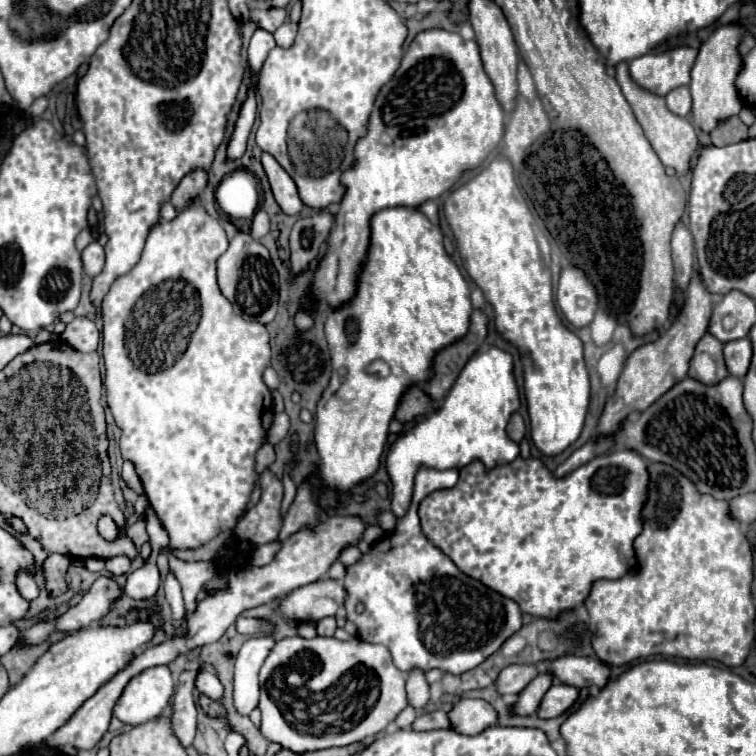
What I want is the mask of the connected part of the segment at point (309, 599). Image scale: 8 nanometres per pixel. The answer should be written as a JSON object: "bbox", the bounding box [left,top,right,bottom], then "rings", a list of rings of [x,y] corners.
{"bbox":[279,578,345,620],"rings":[[[321,578],[313,584],[293,590],[287,598],[279,600],[279,610],[295,620],[321,620],[335,616],[345,604],[345,588],[333,578]]]}

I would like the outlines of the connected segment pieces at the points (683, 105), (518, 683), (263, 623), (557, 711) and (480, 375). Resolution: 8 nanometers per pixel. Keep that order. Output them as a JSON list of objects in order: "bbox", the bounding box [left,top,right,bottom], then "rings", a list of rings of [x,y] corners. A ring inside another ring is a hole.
[{"bbox":[667,86,691,116],"rings":[[[679,86],[675,90],[671,90],[667,96],[667,108],[677,114],[677,116],[689,116],[691,112],[691,94],[689,94],[689,88],[687,86]]]},{"bbox":[497,664,539,696],"rings":[[[511,664],[501,670],[497,680],[497,690],[503,696],[521,694],[537,674],[539,670],[535,664]]]},{"bbox":[237,616,273,636],"rings":[[[239,616],[237,618],[237,630],[241,634],[249,634],[249,636],[257,636],[257,634],[271,634],[273,632],[273,624],[265,618],[245,618]]]},{"bbox":[537,682,579,718],"rings":[[[555,682],[555,684],[547,690],[547,694],[545,694],[545,698],[543,698],[541,706],[539,706],[537,716],[541,716],[541,718],[561,716],[563,712],[567,712],[567,710],[575,704],[577,698],[579,698],[579,690],[577,690],[577,688],[573,688],[573,686],[569,686],[569,684]]]},{"bbox":[387,348,521,518],"rings":[[[491,348],[491,350],[475,354],[461,370],[459,378],[449,390],[449,396],[445,398],[445,404],[437,412],[421,420],[411,432],[401,434],[399,440],[391,446],[387,454],[387,472],[393,484],[393,492],[391,492],[393,514],[397,518],[405,516],[405,508],[409,508],[409,500],[413,496],[413,480],[415,480],[417,468],[421,466],[433,468],[433,470],[451,470],[451,468],[461,470],[469,466],[471,462],[479,460],[487,470],[493,470],[497,466],[513,462],[519,456],[519,444],[515,444],[507,436],[507,424],[509,424],[511,414],[517,412],[519,406],[521,406],[521,400],[519,400],[519,388],[513,376],[513,356],[501,348]]]}]

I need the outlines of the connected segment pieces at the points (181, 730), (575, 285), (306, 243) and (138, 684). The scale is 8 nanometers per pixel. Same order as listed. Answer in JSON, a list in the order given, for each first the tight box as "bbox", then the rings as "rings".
[{"bbox":[173,670,199,748],"rings":[[[189,670],[179,676],[177,692],[173,696],[173,730],[179,738],[179,742],[187,748],[193,744],[197,729],[197,708],[193,702],[193,688],[197,680],[199,670]]]},{"bbox":[557,268,597,328],"rings":[[[579,268],[561,270],[557,286],[557,306],[575,328],[583,328],[593,320],[597,310],[597,292]]]},{"bbox":[291,210,333,274],"rings":[[[303,210],[305,216],[295,222],[291,230],[291,270],[299,274],[311,260],[317,258],[321,244],[327,240],[333,226],[333,214],[329,210],[311,212]]]},{"bbox":[113,666,175,726],"rings":[[[167,666],[147,668],[129,680],[113,706],[113,716],[131,726],[149,722],[169,706],[173,688],[175,684]]]}]

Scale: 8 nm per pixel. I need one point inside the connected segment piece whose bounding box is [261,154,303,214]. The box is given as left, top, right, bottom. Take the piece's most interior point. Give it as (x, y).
(284, 189)

